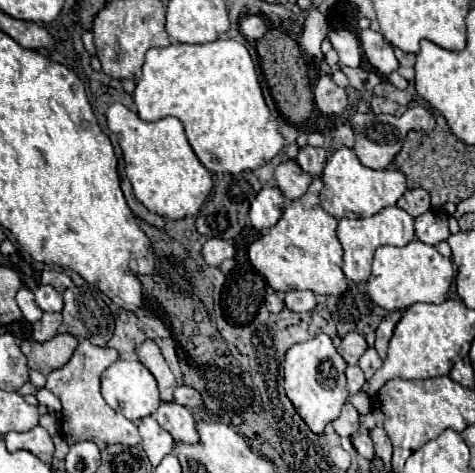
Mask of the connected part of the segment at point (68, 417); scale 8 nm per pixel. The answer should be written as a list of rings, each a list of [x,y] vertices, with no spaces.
[[[79,339],[79,347],[75,349],[71,361],[47,375],[47,389],[61,399],[61,433],[69,445],[79,441],[93,441],[99,449],[111,443],[121,445],[137,445],[141,437],[137,433],[137,425],[125,419],[123,415],[115,413],[101,397],[99,391],[99,377],[101,373],[119,359],[119,353],[109,347],[95,347],[89,339]]]

